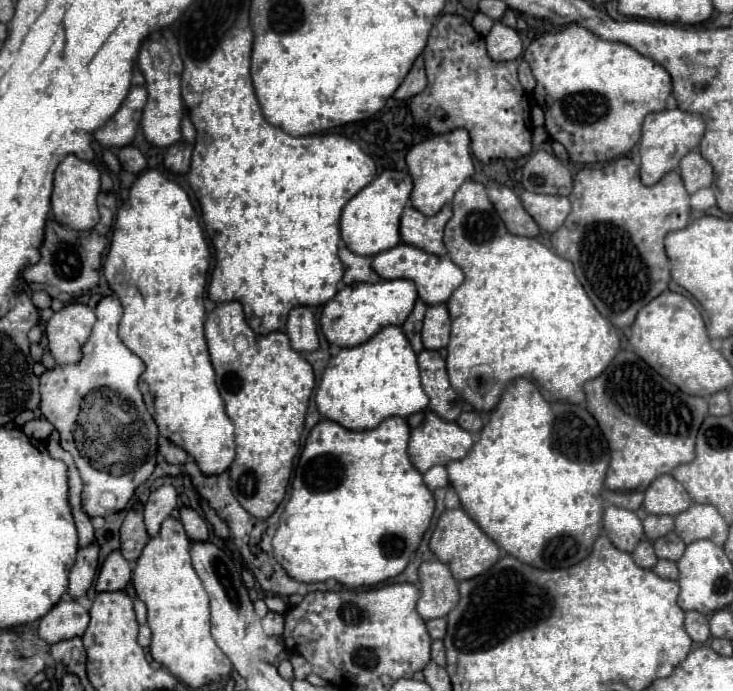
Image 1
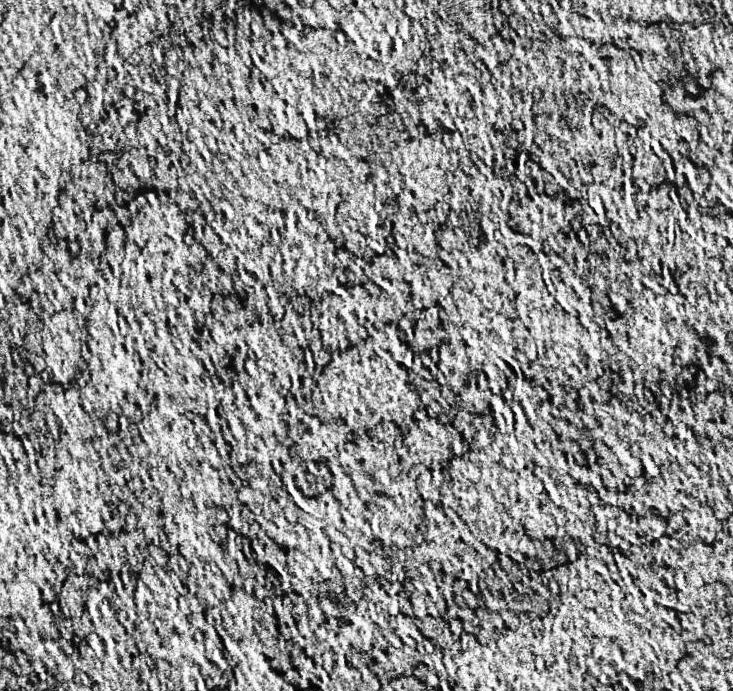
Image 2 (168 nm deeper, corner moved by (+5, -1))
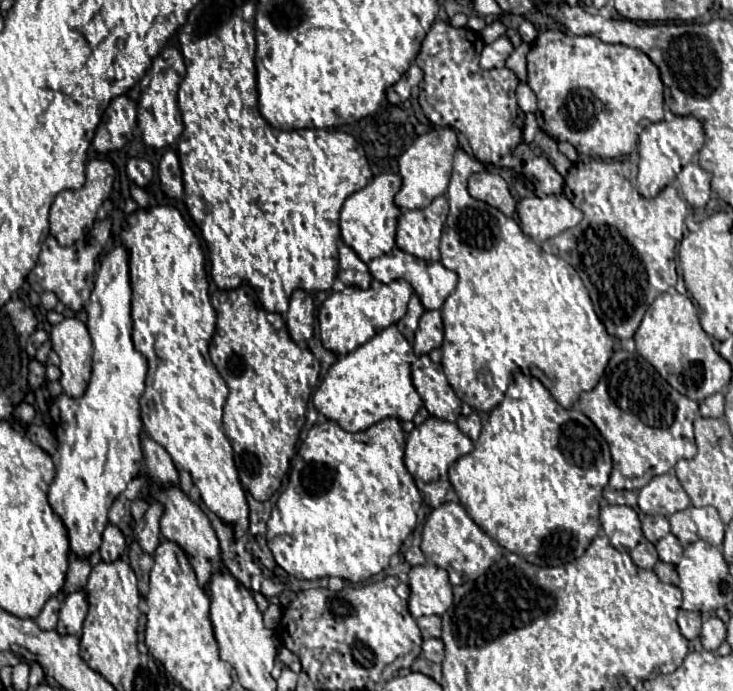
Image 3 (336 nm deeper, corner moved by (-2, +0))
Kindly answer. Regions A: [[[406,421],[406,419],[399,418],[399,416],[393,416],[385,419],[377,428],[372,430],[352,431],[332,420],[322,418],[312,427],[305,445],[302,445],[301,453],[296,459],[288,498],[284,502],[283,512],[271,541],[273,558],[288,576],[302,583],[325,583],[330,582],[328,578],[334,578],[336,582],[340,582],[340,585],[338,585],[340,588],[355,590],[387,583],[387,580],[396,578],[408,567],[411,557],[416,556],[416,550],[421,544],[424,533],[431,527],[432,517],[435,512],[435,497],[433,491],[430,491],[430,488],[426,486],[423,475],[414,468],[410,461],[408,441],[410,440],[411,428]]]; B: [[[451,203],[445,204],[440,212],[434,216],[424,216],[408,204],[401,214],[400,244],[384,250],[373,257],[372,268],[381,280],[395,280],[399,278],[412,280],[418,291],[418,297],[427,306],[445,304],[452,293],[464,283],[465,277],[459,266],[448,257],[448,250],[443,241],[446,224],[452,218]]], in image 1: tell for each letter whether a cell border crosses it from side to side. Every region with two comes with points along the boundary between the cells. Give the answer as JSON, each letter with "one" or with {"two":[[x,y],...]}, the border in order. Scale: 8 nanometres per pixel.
{"A":"one","B":{"two":[[400,241],[415,245],[429,253],[446,255]]}}

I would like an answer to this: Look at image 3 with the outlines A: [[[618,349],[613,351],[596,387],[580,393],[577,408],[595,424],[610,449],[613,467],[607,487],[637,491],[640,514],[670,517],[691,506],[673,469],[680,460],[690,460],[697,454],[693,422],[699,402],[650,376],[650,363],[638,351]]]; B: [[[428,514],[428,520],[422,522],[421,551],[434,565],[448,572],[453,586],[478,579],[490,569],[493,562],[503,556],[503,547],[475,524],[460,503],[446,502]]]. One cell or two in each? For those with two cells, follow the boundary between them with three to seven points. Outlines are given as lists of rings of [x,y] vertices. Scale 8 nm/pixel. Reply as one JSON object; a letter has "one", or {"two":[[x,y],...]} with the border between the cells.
{"A":{"two":[[672,471],[669,470],[660,475],[654,475],[637,491]]},"B":"one"}

